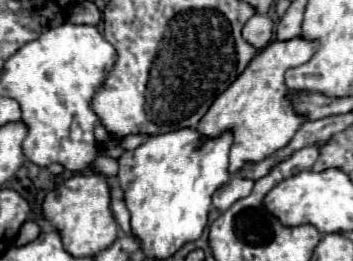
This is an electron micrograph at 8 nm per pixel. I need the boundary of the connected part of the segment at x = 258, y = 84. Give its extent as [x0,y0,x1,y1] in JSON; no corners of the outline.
[196,37,316,175]

